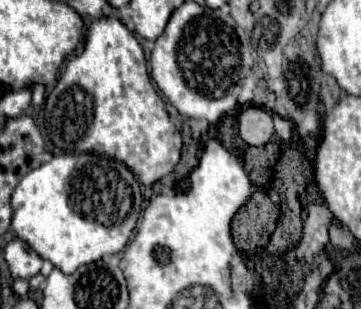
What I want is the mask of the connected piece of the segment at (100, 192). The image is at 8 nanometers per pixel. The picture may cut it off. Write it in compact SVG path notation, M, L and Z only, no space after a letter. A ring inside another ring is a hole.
M67 153L53 157L21 179L11 195L11 227L41 259L49 259L59 271L71 275L81 265L95 263L105 255L125 249L141 213L141 201L139 183L123 163L93 153Z

